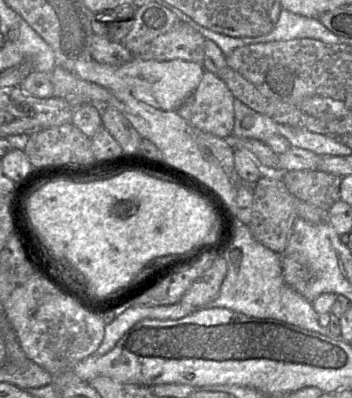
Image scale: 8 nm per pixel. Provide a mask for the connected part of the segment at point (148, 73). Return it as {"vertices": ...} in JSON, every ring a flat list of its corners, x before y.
{"vertices":[[137,57,121,66,99,63,94,59,80,60,73,73,83,81,95,83,110,91,129,92,138,100,165,111,177,109,197,88,204,75,203,64,174,59,169,61,143,61]]}

